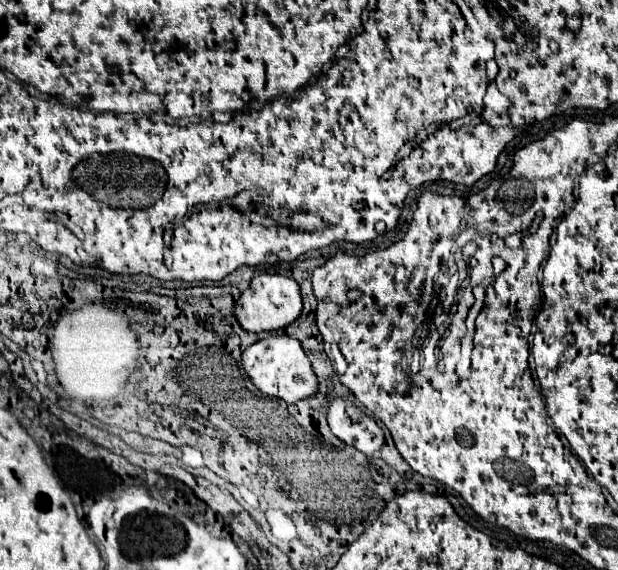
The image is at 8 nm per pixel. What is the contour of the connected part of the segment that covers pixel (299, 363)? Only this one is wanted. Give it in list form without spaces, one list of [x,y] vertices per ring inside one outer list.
[[[272,335],[256,341],[252,347],[248,347],[248,351],[244,351],[242,367],[264,395],[282,399],[286,403],[312,399],[318,395],[318,377],[312,369],[312,363],[306,357],[300,341],[290,335]]]

